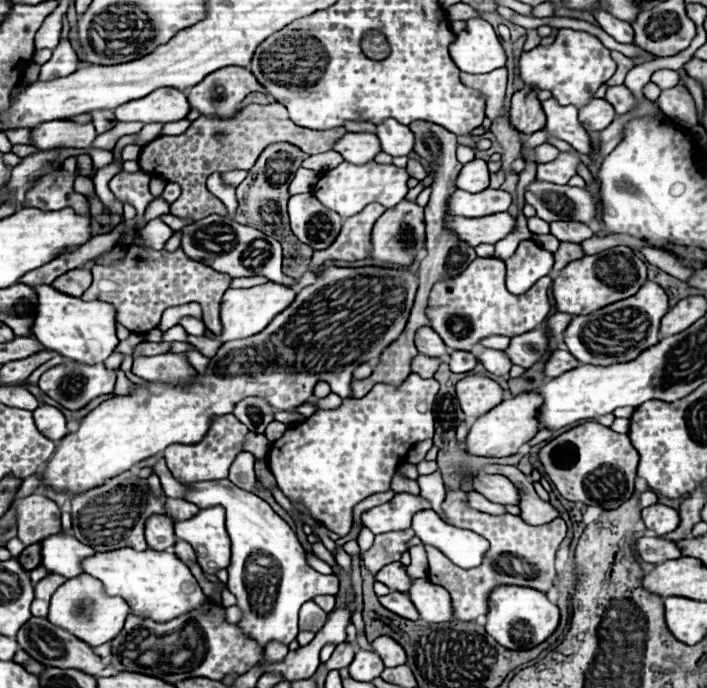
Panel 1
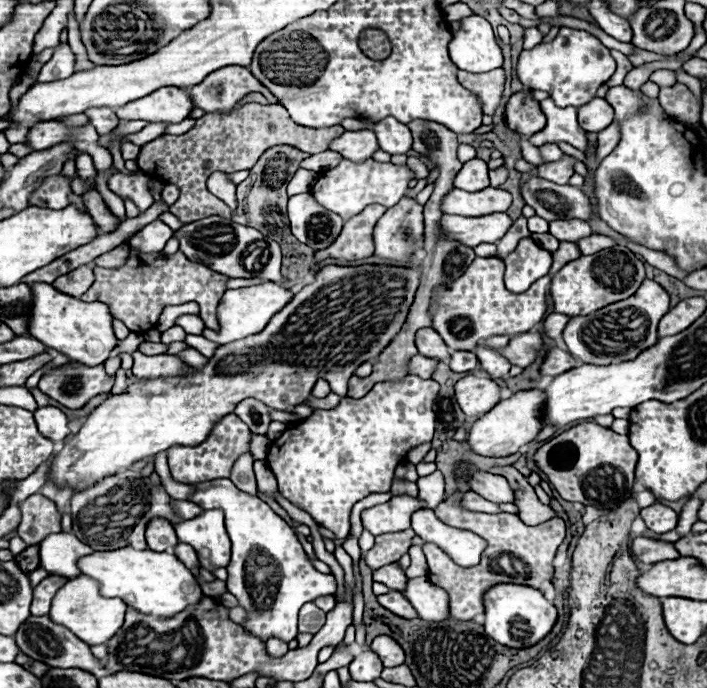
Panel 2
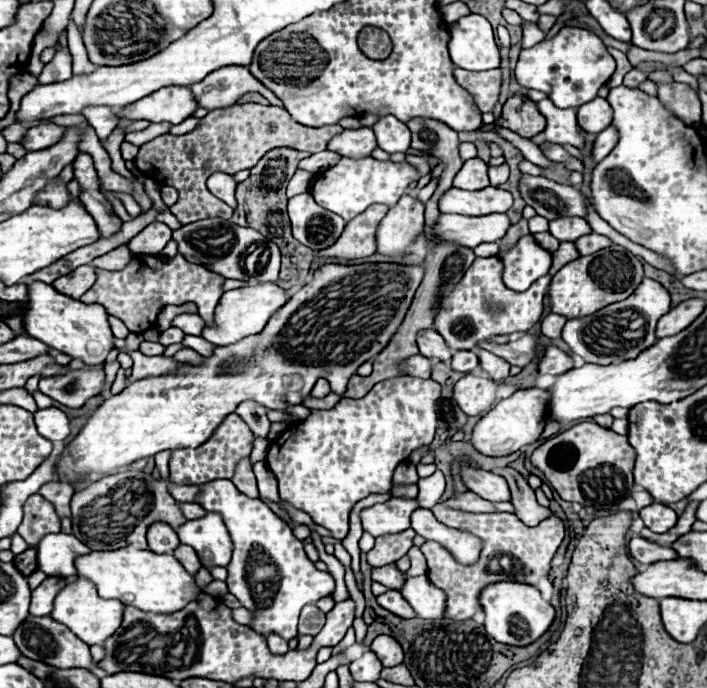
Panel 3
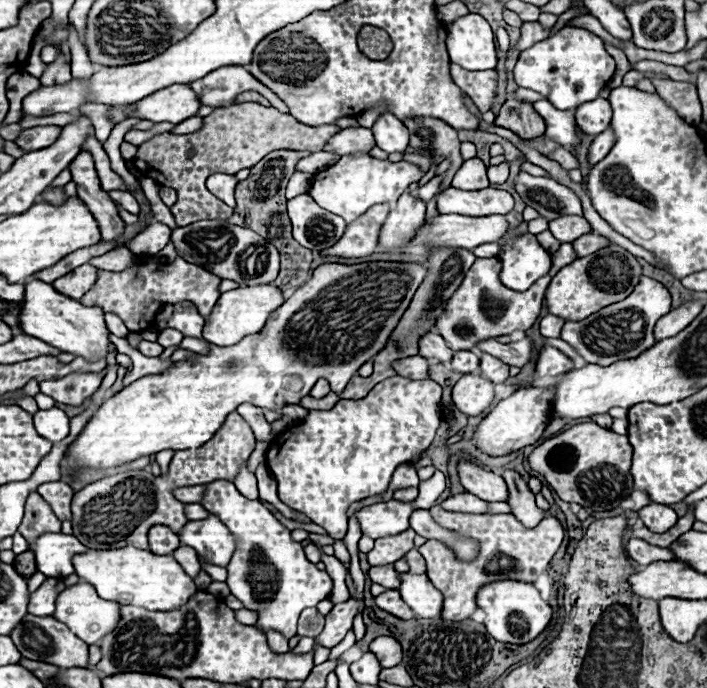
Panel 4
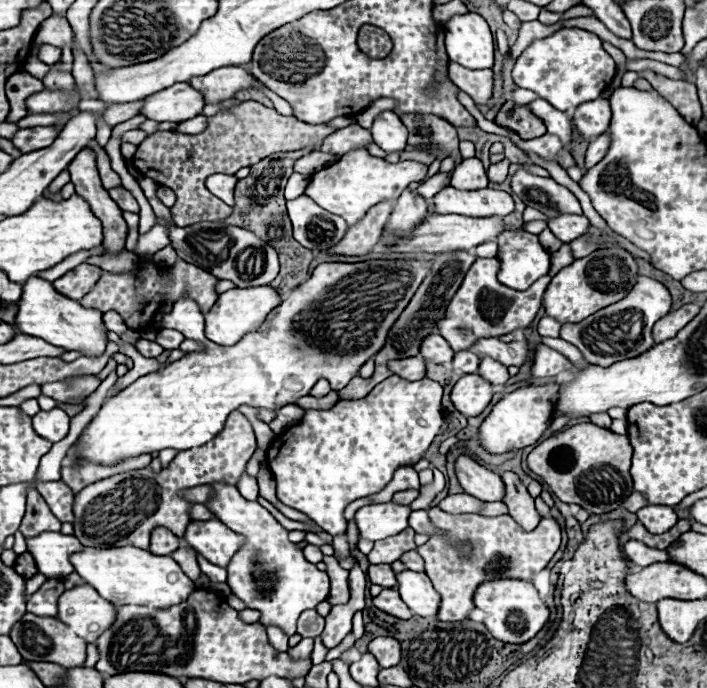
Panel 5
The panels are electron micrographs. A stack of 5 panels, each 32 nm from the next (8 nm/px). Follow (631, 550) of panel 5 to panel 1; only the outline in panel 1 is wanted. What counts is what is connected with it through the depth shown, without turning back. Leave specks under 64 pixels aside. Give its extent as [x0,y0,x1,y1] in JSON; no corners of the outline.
[634,536,682,564]

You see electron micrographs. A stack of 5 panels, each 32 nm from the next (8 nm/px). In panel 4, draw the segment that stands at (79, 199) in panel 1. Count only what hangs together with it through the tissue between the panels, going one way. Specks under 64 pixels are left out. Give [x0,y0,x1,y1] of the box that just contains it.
[38,188,66,204]

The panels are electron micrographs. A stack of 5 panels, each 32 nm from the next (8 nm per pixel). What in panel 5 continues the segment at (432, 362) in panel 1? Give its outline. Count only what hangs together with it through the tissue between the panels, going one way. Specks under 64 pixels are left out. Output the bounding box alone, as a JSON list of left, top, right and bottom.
[388,358,426,380]

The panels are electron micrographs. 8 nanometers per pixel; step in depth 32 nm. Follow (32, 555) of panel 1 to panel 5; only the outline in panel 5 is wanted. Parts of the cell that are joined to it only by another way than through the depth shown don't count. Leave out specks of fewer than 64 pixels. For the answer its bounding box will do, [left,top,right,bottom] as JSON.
[14,552,38,580]

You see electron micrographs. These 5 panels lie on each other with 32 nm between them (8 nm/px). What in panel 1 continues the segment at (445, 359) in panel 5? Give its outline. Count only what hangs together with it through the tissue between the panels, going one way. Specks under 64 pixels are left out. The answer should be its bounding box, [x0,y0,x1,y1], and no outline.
[416,326,446,358]

